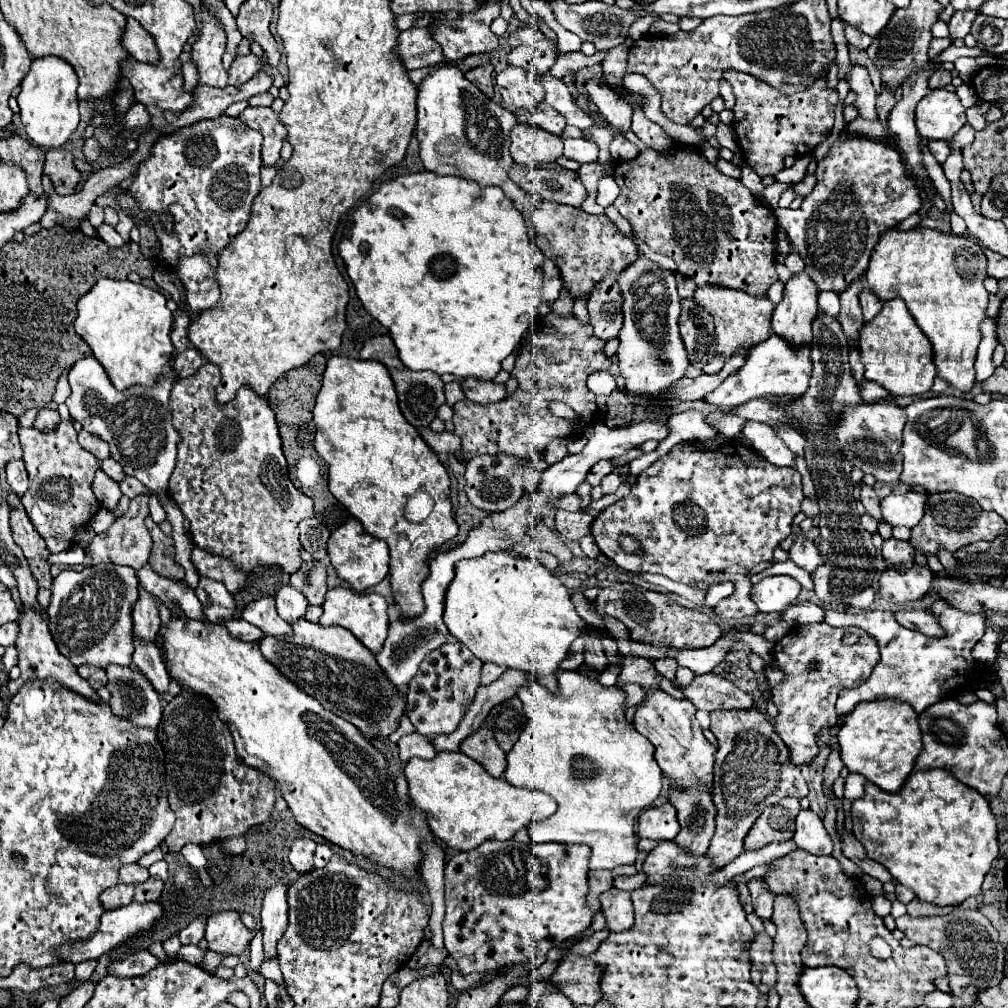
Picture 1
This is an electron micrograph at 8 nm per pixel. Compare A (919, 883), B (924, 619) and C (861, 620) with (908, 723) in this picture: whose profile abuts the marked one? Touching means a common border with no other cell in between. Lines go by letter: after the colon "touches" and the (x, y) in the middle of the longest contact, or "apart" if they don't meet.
A: touches (890, 791)
B: apart
C: touches (885, 698)

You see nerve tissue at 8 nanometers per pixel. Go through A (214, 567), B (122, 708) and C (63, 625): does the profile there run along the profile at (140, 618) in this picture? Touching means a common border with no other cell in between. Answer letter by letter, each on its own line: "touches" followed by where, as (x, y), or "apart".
A: apart
B: apart
C: touches (132, 607)

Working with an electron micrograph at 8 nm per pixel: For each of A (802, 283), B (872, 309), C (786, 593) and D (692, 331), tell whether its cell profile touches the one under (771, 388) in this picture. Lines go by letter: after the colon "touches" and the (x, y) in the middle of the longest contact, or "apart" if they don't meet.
A: touches (788, 340)
B: apart
C: apart
D: apart

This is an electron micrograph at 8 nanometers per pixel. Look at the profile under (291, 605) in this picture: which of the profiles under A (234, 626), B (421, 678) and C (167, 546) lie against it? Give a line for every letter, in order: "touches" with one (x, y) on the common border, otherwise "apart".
A: apart
B: apart
C: apart

